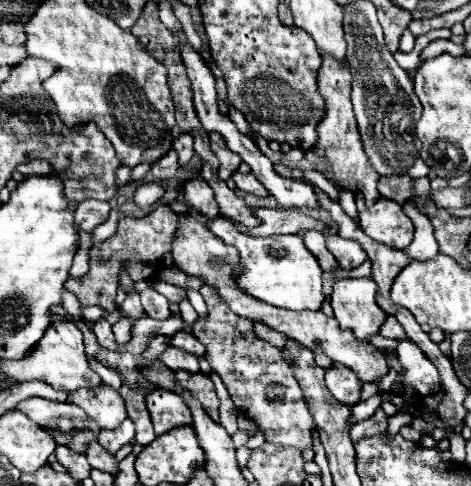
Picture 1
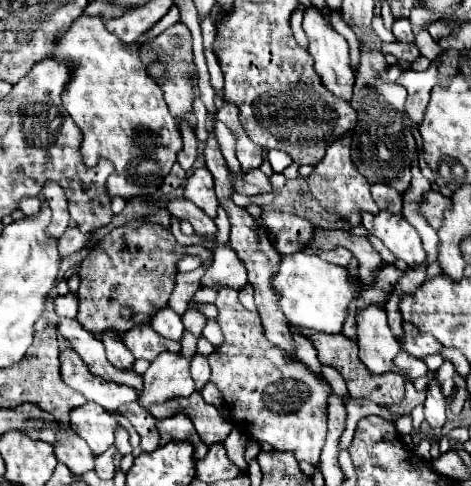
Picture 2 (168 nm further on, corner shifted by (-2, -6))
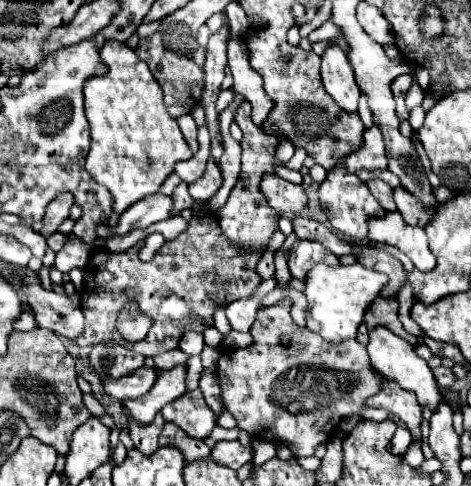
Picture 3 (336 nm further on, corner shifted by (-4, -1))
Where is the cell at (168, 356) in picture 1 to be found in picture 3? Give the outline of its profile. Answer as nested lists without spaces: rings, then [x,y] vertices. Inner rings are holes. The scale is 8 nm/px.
[[[177,365],[167,371],[157,369],[157,379],[153,383],[153,389],[149,389],[149,393],[145,393],[145,397],[139,397],[133,401],[123,401],[123,405],[129,409],[131,417],[137,423],[147,425],[167,403],[171,403],[187,393],[185,377],[187,377],[187,369],[183,365]]]

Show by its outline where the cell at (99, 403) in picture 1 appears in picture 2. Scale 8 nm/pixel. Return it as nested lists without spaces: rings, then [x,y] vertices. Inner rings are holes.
[[[87,402],[71,412],[71,428],[89,444],[93,456],[103,454],[115,442],[117,420],[95,402]]]

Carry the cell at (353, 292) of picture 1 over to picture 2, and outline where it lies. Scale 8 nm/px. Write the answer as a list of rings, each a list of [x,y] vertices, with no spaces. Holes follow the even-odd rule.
[[[371,304],[365,310],[357,310],[357,336],[359,358],[373,374],[395,372],[407,380],[407,374],[393,364],[399,342],[393,338],[387,326],[387,314],[381,306]]]

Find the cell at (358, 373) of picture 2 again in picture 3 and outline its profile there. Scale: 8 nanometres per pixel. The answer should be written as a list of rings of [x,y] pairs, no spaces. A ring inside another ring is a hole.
[[[377,373],[381,379],[381,391],[373,397],[365,399],[365,405],[373,405],[373,407],[385,407],[389,409],[395,417],[399,417],[401,421],[405,421],[407,429],[411,431],[413,439],[421,439],[421,405],[417,401],[417,397],[405,389],[401,389],[395,381],[387,379],[385,375]]]

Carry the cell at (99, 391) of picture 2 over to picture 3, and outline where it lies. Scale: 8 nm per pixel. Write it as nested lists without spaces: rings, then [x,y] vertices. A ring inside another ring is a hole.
[[[141,367],[135,373],[119,377],[119,379],[105,375],[101,383],[103,383],[103,391],[109,397],[117,401],[125,401],[125,399],[137,399],[145,395],[153,387],[153,381],[155,381],[155,369]]]

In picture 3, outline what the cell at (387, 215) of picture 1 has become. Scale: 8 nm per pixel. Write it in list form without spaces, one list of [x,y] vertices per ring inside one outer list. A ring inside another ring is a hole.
[[[399,211],[385,213],[383,217],[369,217],[369,239],[389,243],[401,249],[419,271],[431,271],[435,257],[429,249],[424,228],[405,223]]]

